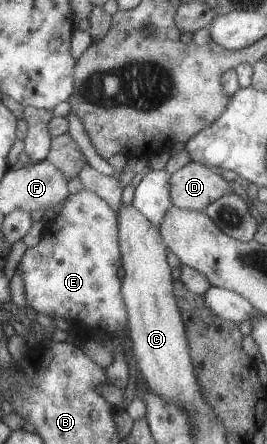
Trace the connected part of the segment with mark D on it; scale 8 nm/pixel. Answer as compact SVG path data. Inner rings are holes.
M193 160L170 175L169 185L171 205L189 211L202 212L211 202L232 192L230 182Z

